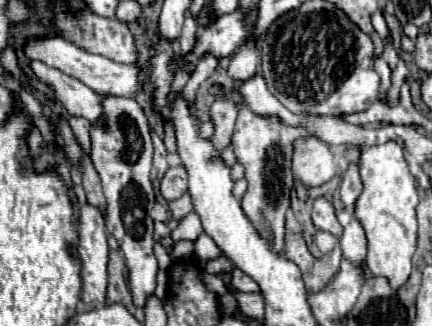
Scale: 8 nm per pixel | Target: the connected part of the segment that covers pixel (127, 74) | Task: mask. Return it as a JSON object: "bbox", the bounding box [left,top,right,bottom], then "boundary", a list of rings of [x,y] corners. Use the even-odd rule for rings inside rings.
{"bbox":[24,36,142,96],"boundary":[[[58,36],[56,38],[44,38],[44,40],[32,40],[30,44],[26,44],[24,52],[32,60],[40,60],[52,68],[58,68],[60,72],[64,72],[68,76],[78,78],[80,82],[84,82],[88,88],[96,90],[102,96],[134,96],[134,92],[138,90],[138,84],[140,84],[140,76],[142,76],[142,72],[136,64],[126,66],[126,64],[112,62],[110,58],[80,50],[78,46],[66,42],[64,38],[58,38]]]}

